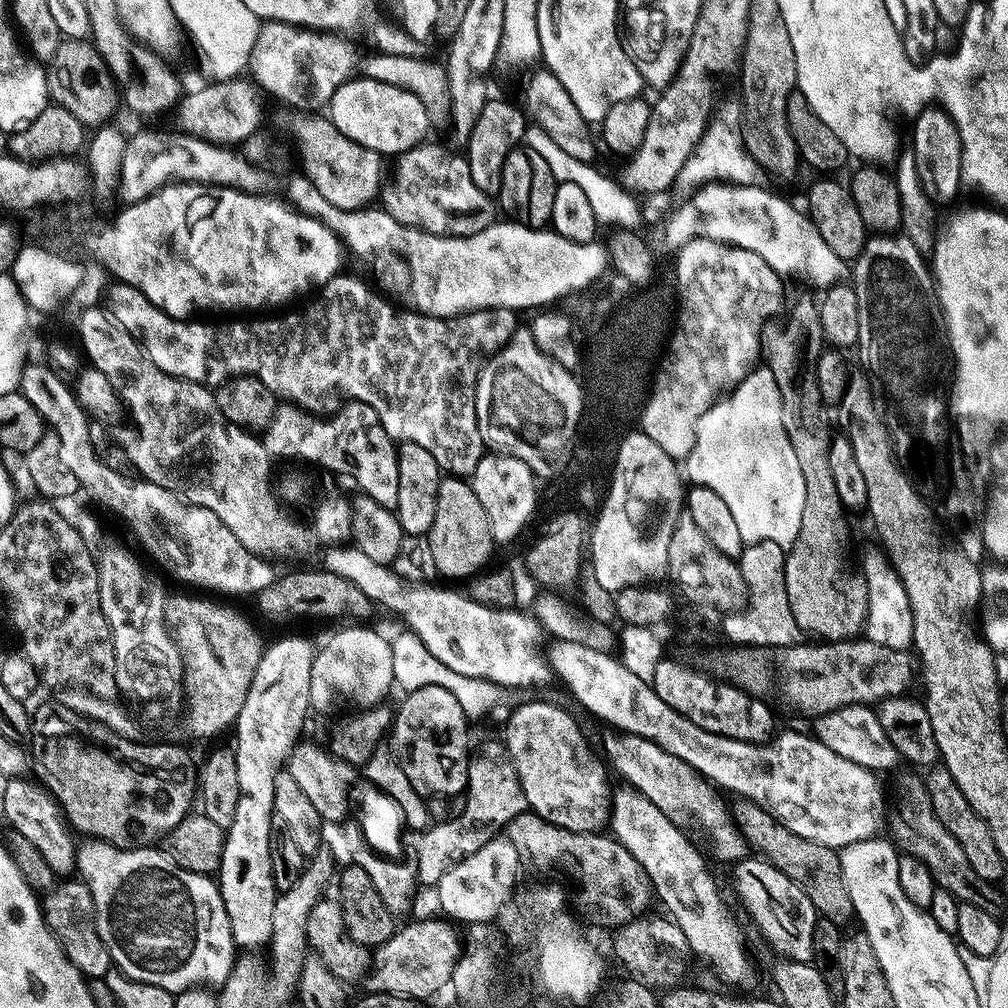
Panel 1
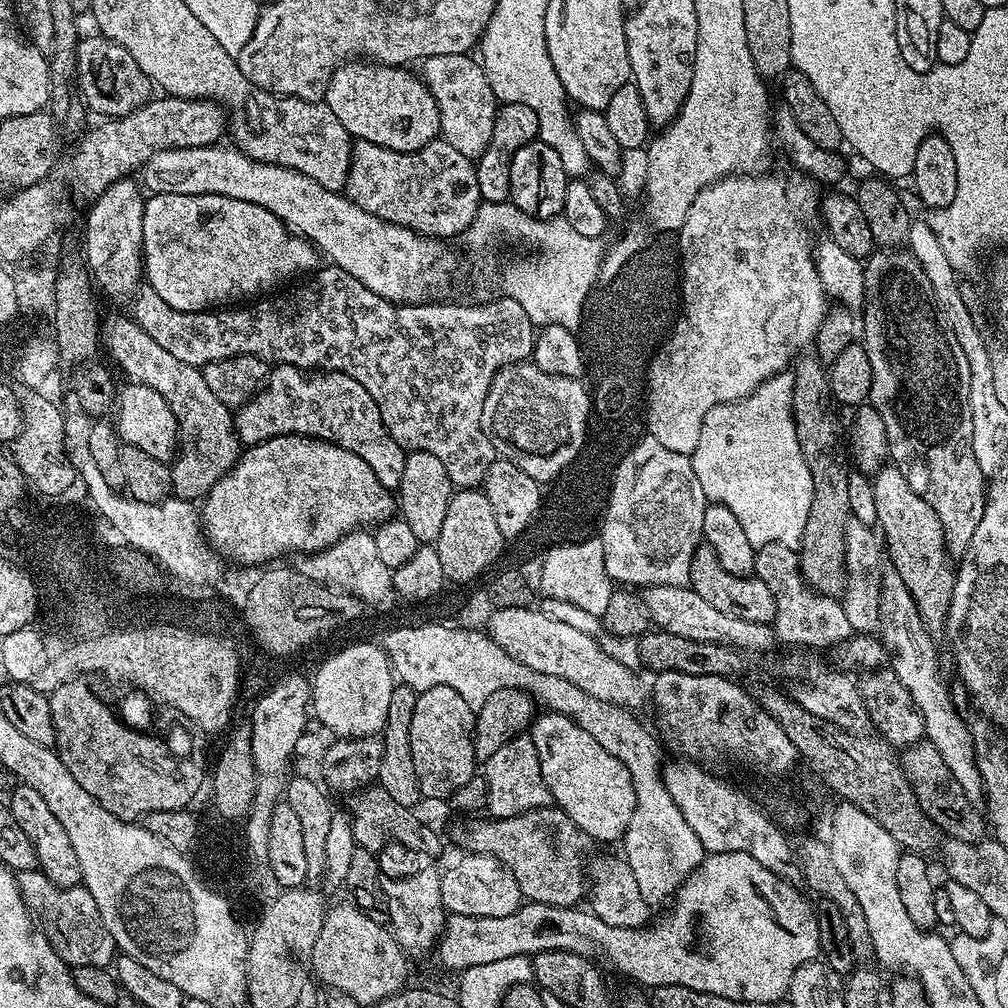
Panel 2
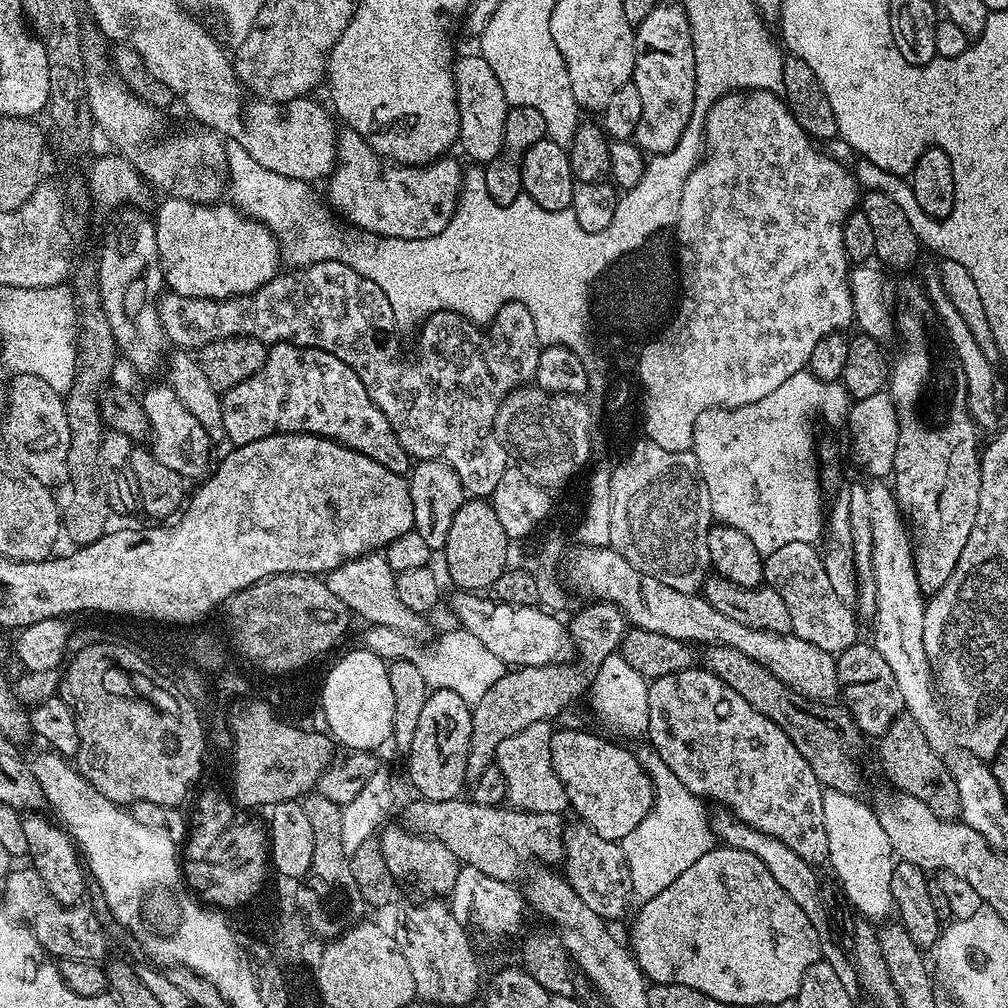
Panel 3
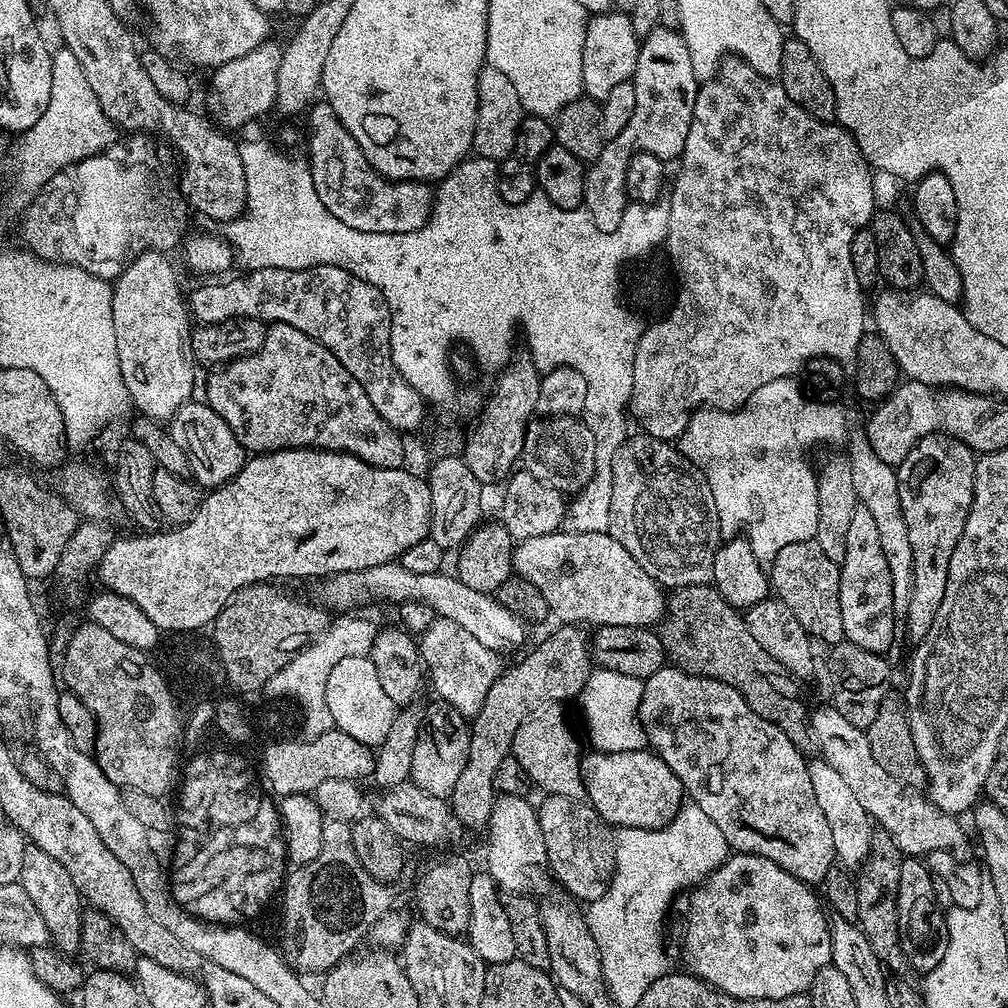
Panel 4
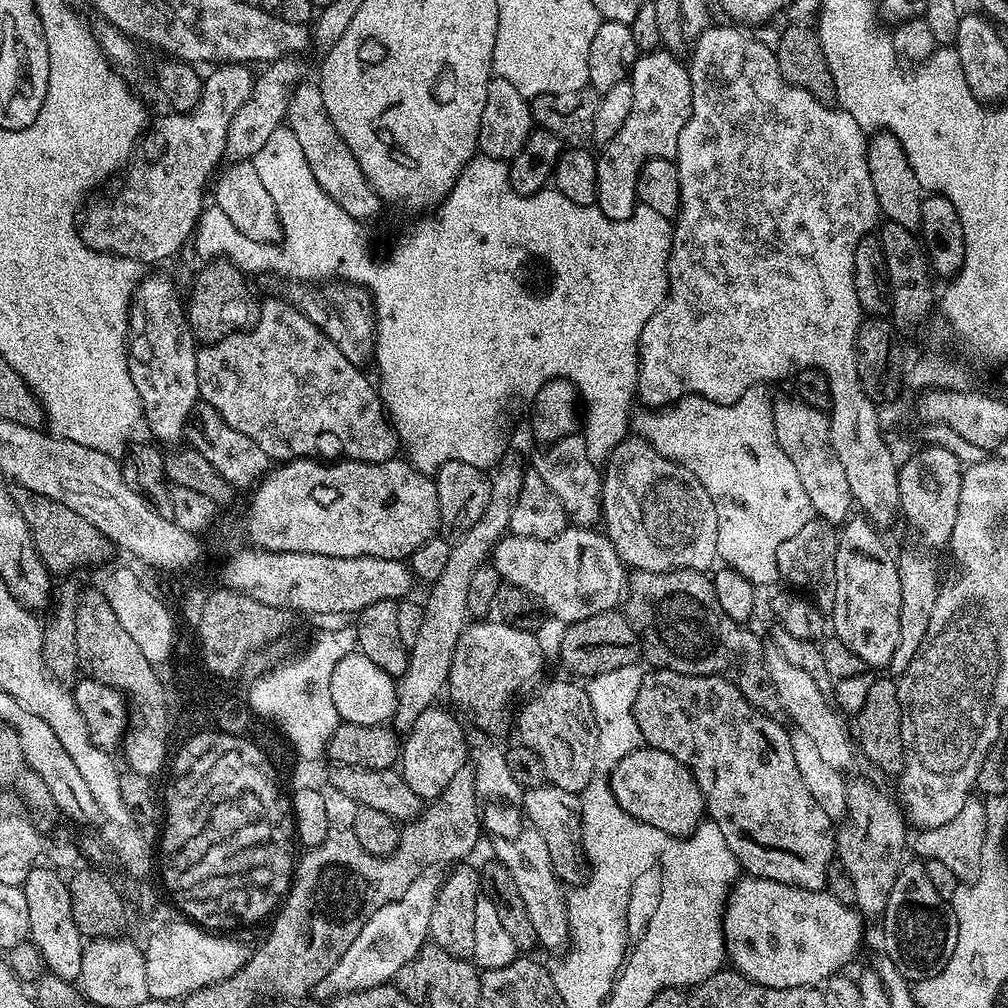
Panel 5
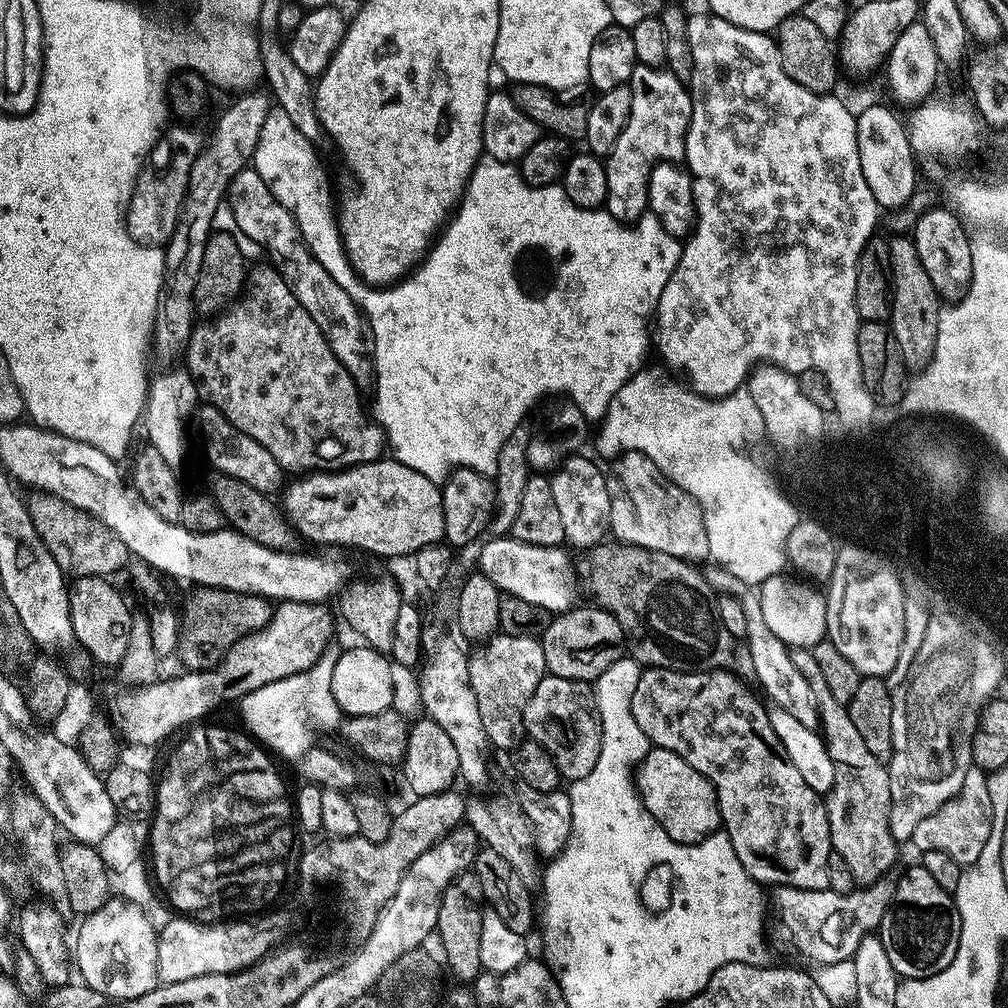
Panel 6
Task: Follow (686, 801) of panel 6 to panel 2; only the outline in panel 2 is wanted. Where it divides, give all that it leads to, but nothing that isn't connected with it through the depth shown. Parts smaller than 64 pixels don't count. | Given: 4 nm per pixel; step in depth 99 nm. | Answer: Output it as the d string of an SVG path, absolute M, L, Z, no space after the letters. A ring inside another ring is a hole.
M551 711L547 717L548 720L533 719L530 735L540 759L540 777L548 783L555 807L564 809L564 813L576 823L581 833L588 835L589 832L596 840L619 841L628 828L636 804L636 794L629 783L627 768L621 767L619 761L613 759L609 752L604 752L602 746L596 744L594 738L588 736L572 720Z

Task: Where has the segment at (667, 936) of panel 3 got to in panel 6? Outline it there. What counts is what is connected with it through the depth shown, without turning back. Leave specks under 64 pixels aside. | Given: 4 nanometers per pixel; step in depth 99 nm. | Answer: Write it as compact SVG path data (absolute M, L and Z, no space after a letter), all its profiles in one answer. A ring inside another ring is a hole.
M889 874L878 878L873 884L857 887L850 894L827 890L806 892L803 888L780 886L775 889L776 904L797 946L815 961L815 965L837 964L842 960L851 960L864 935L875 933L879 924L881 927L896 893L896 882L897 877Z

